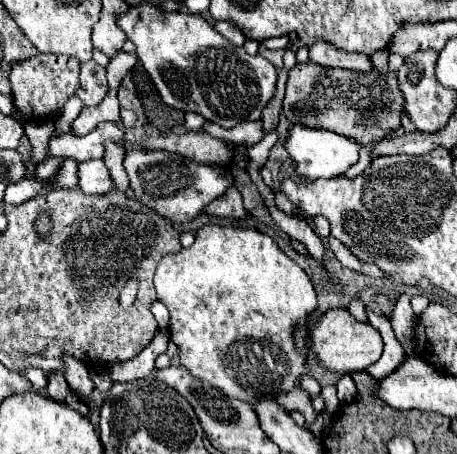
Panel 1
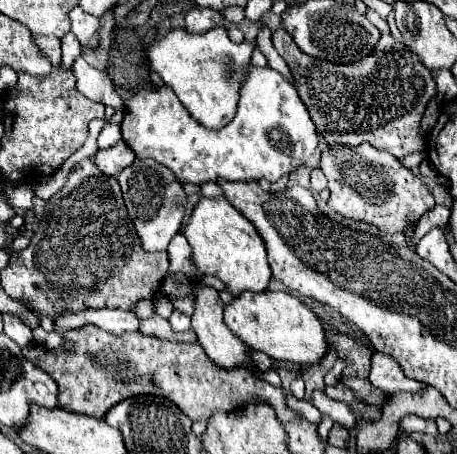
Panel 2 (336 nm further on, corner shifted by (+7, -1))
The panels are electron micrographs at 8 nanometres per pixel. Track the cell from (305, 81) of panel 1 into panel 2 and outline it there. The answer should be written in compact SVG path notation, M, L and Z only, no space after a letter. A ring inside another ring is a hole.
M287 31L273 35L277 53L287 61L293 85L307 107L319 135L331 145L369 143L375 149L389 151L397 159L425 151L425 139L419 131L427 103L437 95L433 75L413 57L403 43L391 35L381 35L371 55L353 65L341 65L305 55Z

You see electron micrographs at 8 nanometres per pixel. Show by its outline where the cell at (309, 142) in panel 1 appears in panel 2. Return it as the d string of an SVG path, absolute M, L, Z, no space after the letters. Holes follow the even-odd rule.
M249 67L249 77L245 85L241 87L237 115L223 129L211 131L203 127L199 121L191 117L191 113L183 107L183 103L177 99L177 95L173 95L169 87L161 87L155 91L139 91L133 95L133 99L129 101L121 131L123 131L123 141L135 151L137 157L141 159L153 157L155 161L173 169L173 173L183 183L193 183L193 185L203 185L209 181L219 183L221 179L225 181L267 179L275 183L279 177L305 165L305 161L309 161L319 147L319 133L309 117L309 111L301 103L297 89L281 73L269 67L265 69Z

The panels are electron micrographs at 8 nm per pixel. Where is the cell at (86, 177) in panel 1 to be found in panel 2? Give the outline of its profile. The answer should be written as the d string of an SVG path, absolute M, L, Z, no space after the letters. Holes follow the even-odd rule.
M119 141L117 145L105 149L105 151L97 151L97 155L93 157L93 163L99 167L99 171L103 175L119 175L127 165L131 165L135 159L135 153L129 149L129 145L125 145L123 141Z

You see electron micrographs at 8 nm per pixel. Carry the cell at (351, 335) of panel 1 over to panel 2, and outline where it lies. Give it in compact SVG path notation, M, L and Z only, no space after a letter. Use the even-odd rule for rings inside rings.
M283 291L241 293L241 297L235 297L229 305L225 305L225 323L239 339L249 343L251 349L263 351L277 361L317 365L329 349L319 317L303 301Z

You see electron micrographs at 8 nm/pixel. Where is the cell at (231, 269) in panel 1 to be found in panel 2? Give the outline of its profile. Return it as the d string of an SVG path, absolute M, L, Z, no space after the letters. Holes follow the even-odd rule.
M201 197L183 235L187 237L193 255L191 263L203 273L219 277L225 283L225 291L239 297L243 291L263 293L269 289L271 269L267 263L265 241L251 221L247 221L241 211L237 211L227 199L207 199Z

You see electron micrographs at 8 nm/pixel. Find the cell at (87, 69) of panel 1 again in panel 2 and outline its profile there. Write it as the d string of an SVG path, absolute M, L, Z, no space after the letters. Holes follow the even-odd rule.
M73 7L73 11L69 13L69 17L71 17L71 23L73 23L73 29L71 31L79 39L79 43L83 47L87 47L89 41L91 41L91 37L99 31L99 21L95 17L85 15L81 7Z

